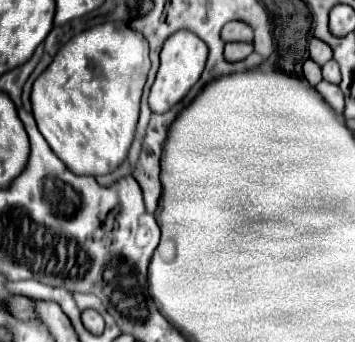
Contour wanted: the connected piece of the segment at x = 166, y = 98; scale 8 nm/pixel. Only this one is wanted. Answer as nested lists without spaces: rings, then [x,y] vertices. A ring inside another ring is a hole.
[[[177,30],[175,34],[171,34],[165,40],[159,58],[161,58],[159,70],[157,70],[157,78],[151,86],[149,106],[151,106],[153,112],[167,112],[181,98],[185,98],[185,94],[191,90],[191,86],[199,80],[199,76],[205,68],[205,60],[207,60],[207,46],[191,30]]]

